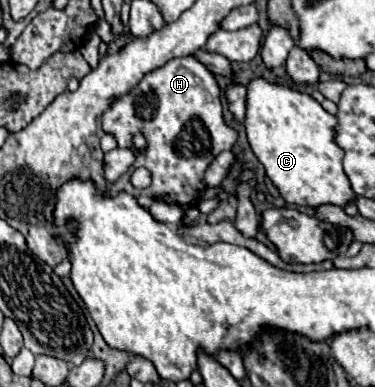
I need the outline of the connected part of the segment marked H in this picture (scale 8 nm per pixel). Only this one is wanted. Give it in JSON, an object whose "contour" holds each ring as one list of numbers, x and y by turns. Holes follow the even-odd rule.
{"contour":[[194,56,170,60,148,72,128,94,114,98,110,108,102,114,102,130,112,134,120,148,130,148,130,136,136,132,142,132,148,140,148,150,142,154,136,152,134,168,116,180,110,194,124,190,136,198,146,194,174,204,196,204,200,200,204,170,216,154,230,150,238,138,236,130,230,130,224,122,216,78],[140,166,152,176,152,184,144,190,134,188,130,182,132,172]]}

